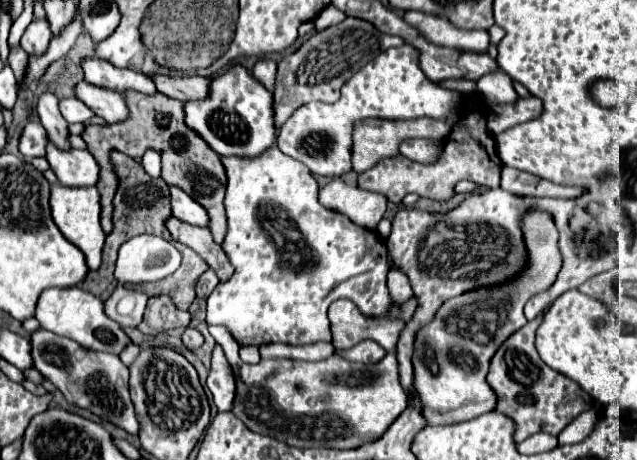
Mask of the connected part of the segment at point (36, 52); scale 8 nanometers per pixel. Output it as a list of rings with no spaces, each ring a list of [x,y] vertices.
[[[34,19],[28,25],[28,29],[24,31],[20,45],[30,57],[42,57],[48,51],[50,39],[52,39],[52,33],[50,33],[48,21],[46,19]]]

